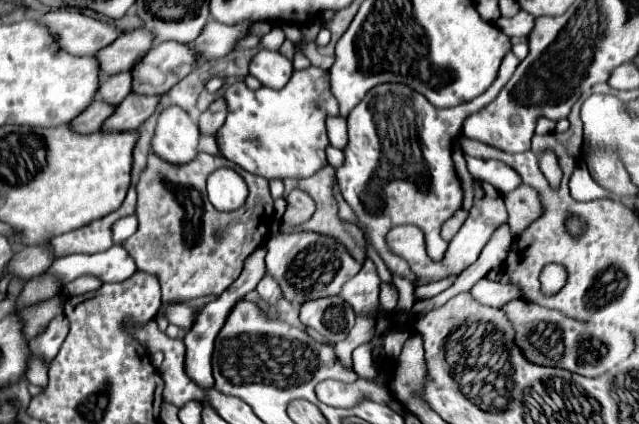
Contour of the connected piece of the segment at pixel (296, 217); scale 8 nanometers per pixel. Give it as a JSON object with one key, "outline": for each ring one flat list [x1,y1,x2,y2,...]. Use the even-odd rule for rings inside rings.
{"outline":[[291,191,287,195,287,211,283,221,289,225,301,225,315,213,315,201,305,191]]}

